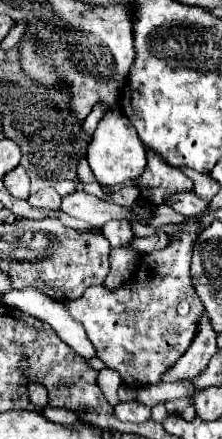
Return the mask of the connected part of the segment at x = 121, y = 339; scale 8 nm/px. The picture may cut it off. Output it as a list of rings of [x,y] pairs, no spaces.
[[[188,217],[181,225],[184,225],[184,231],[174,233],[170,237],[174,241],[170,247],[144,255],[140,269],[136,271],[134,279],[126,283],[126,287],[120,287],[114,293],[108,293],[108,289],[102,285],[90,287],[80,299],[66,303],[70,315],[84,325],[90,341],[98,351],[98,359],[102,359],[106,367],[116,369],[122,375],[122,383],[128,387],[142,387],[148,385],[150,379],[160,379],[168,371],[168,365],[174,365],[176,359],[182,357],[184,351],[188,349],[192,337],[196,335],[198,317],[204,311],[204,305],[194,291],[194,283],[190,275],[190,257],[192,257],[190,251],[192,251],[192,243],[202,232],[200,220]]]

